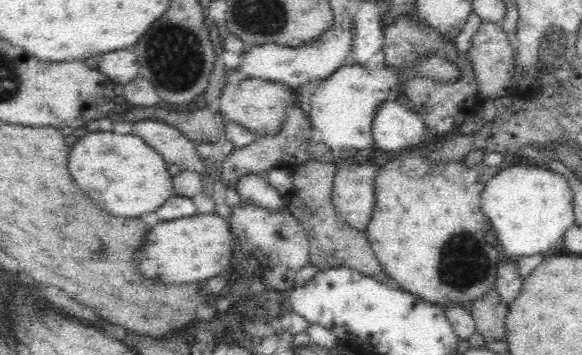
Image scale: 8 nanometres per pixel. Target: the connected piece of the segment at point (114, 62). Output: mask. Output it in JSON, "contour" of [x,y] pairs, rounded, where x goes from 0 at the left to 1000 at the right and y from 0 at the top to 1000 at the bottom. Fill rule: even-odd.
{"contour":[[[227,138],[179,149],[165,166],[168,166],[168,194],[186,211],[196,234],[216,239],[237,217],[237,172]]]}

